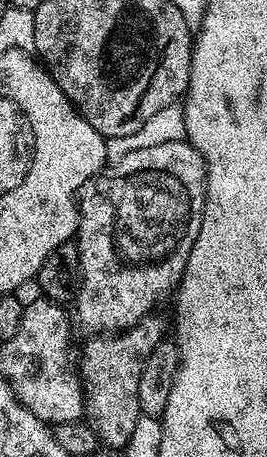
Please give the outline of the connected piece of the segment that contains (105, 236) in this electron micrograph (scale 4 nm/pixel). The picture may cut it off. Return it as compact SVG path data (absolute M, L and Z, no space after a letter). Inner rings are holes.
M187 140L128 151L120 159L112 174L105 173L84 187L78 202L74 247L80 253L80 270L78 266L74 322L88 336L116 336L128 331L149 317L159 302L175 295L204 219L204 162Z

